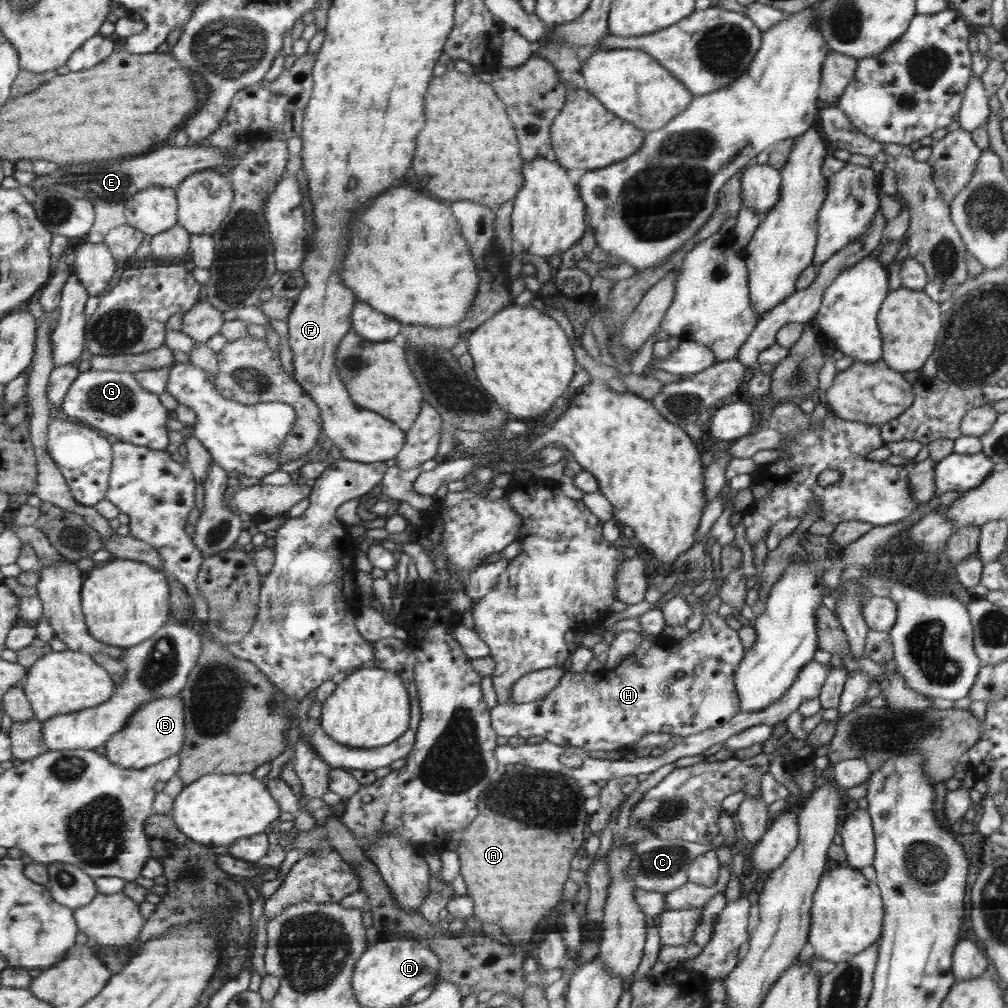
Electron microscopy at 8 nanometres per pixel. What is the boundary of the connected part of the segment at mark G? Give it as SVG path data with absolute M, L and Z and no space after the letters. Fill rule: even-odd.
M90 369L88 372L80 374L80 377L74 382L72 389L66 396L62 410L71 418L77 418L79 422L100 430L112 439L165 451L168 444L170 444L170 434L168 434L168 427L166 426L169 411L162 404L160 396L151 391L146 391L143 384L138 382L134 373Z

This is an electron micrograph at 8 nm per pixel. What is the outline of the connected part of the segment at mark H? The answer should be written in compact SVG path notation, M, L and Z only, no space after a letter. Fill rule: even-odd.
M712 610L704 616L700 628L690 631L686 638L672 640L663 646L654 644L648 650L639 647L601 679L586 670L574 672L566 669L561 684L538 701L491 705L493 729L506 738L542 736L548 742L583 748L590 753L593 750L618 750L622 746L630 746L646 733L662 732L670 736L689 737L702 730L719 727L740 712L741 698L737 692L736 674L745 653L738 631L718 616L716 610Z

